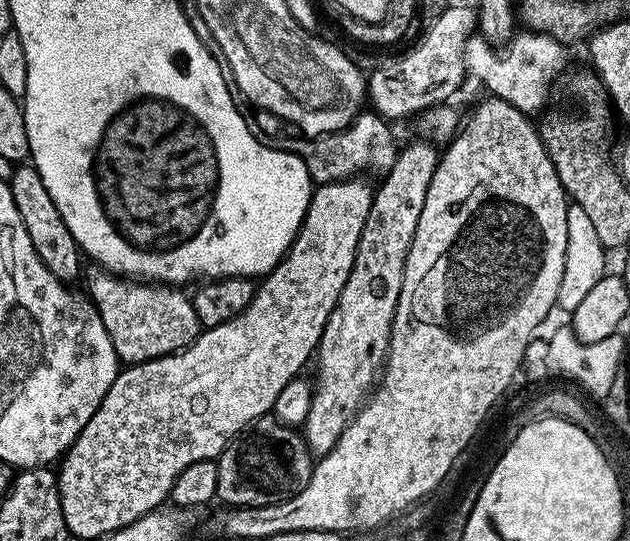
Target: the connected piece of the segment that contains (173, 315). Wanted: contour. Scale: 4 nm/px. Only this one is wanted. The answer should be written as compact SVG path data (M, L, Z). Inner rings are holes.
M95 264L87 267L87 297L106 324L106 336L114 344L121 363L135 364L161 358L174 350L184 350L202 329L192 307L192 299L172 284L153 284L147 280L125 280L121 275Z

